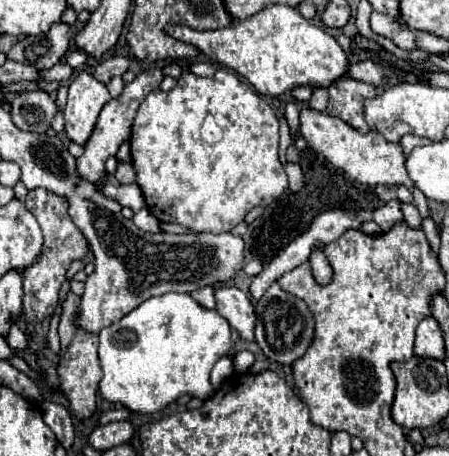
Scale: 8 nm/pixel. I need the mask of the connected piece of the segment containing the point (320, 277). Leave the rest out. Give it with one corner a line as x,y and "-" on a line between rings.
315,246
311,250
311,256
309,256
309,264
311,264
311,272
313,272
313,278
317,284
321,286
327,286
331,282
331,276
333,276
333,268
329,266
329,260
325,258
323,254
323,246

